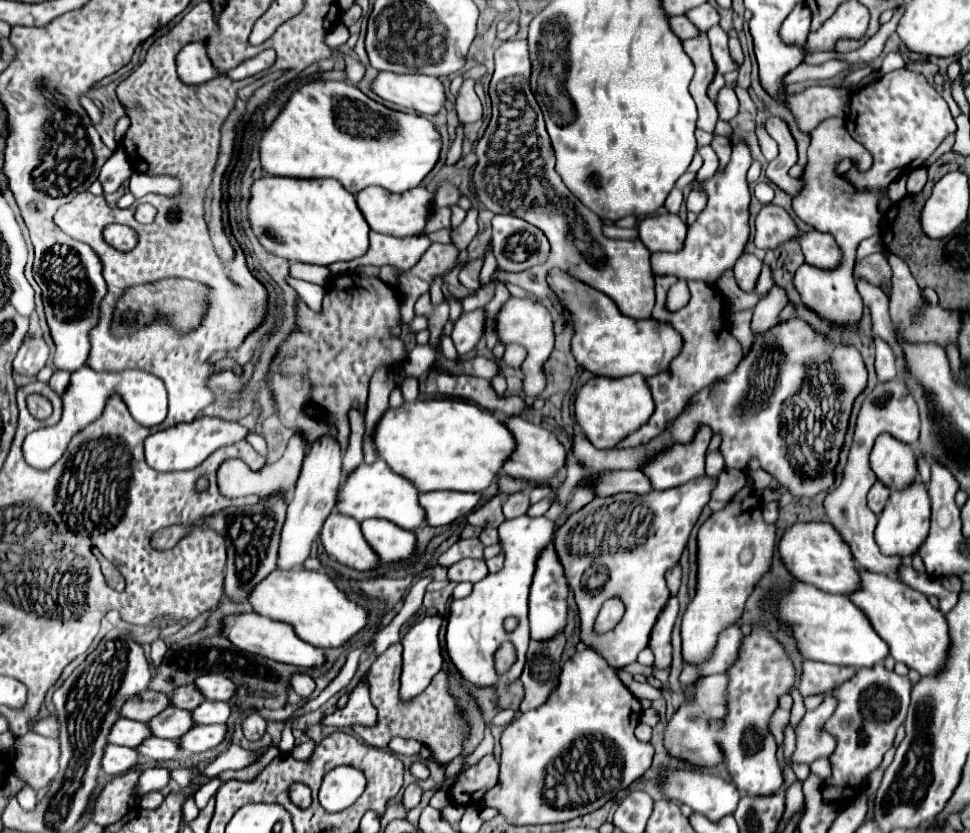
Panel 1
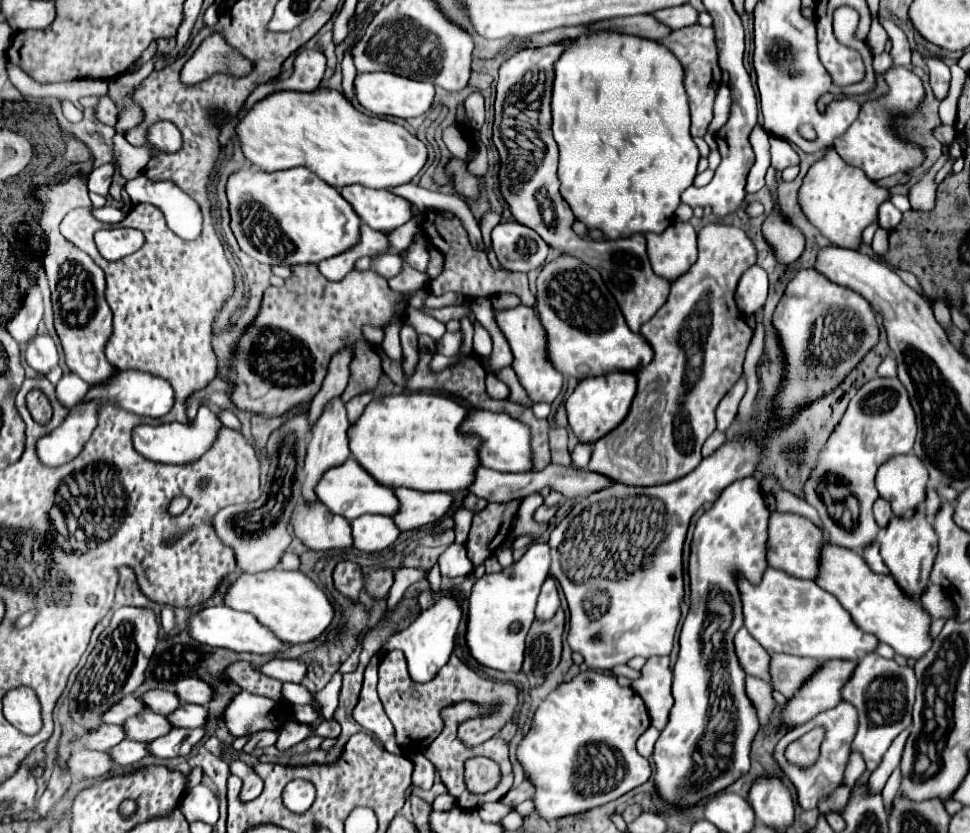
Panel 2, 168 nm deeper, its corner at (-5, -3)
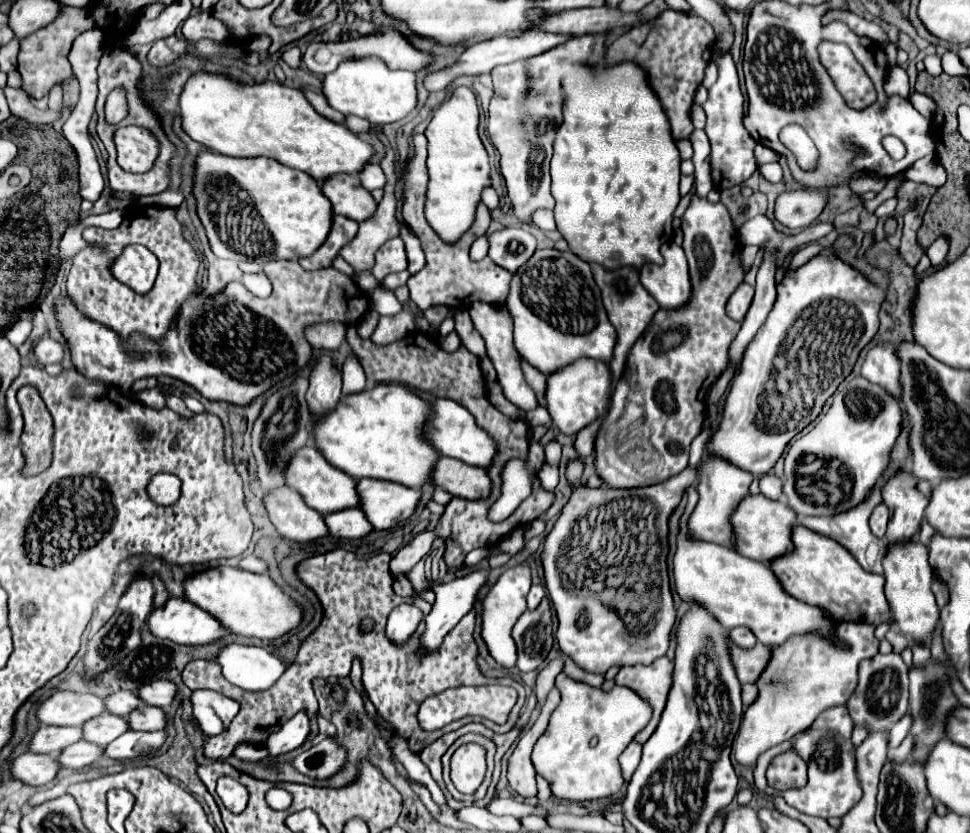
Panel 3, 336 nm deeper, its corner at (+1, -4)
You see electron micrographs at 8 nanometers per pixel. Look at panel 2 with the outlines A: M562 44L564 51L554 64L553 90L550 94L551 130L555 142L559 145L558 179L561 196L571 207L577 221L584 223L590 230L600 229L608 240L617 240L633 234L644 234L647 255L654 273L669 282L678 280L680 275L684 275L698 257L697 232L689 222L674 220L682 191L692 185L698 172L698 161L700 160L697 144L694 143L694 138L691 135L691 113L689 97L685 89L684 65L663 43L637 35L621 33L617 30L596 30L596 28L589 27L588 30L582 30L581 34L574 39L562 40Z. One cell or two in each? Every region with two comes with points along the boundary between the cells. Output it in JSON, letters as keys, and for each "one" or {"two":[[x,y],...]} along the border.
{"A":{"two":[[674,220],[661,232],[651,231],[644,234]]}}

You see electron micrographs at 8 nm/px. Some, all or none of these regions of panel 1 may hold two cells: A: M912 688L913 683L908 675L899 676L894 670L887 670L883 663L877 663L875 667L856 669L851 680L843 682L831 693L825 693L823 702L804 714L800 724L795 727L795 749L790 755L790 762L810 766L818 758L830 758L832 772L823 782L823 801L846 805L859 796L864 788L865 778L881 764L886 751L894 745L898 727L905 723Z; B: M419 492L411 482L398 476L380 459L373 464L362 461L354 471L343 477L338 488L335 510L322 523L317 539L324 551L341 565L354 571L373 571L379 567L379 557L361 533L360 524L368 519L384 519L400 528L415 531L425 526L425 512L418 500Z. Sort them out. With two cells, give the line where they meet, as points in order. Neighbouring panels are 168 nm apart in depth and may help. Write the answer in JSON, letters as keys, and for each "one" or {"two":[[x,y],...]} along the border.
{"A":{"two":[[831,693],[836,700],[836,706],[822,727],[836,739],[835,748],[830,758]]},"B":{"two":[[335,510],[349,515],[358,522]]}}

